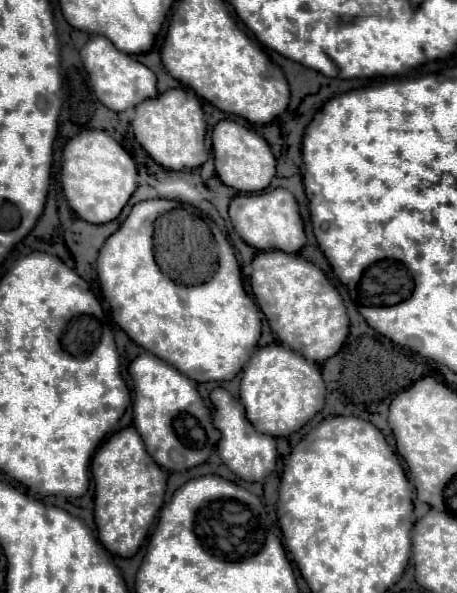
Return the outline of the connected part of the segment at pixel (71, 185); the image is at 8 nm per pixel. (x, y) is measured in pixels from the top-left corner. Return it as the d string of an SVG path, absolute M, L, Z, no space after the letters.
M83 130L63 148L61 186L69 206L89 224L115 220L137 188L137 166L133 156L105 130Z

